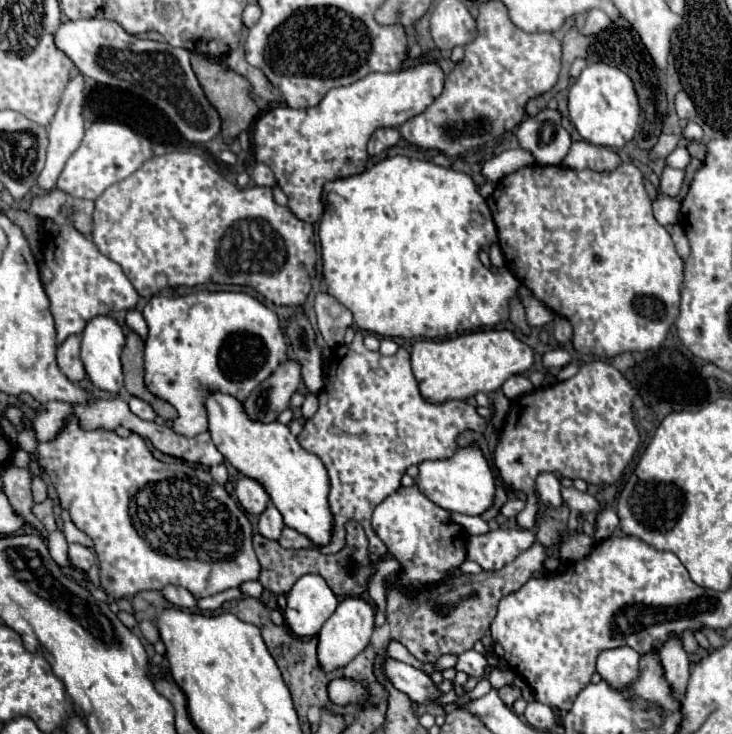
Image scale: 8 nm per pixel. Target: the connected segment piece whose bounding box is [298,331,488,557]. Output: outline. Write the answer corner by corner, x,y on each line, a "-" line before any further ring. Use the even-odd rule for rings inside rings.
356,331
354,341
348,347
338,349
330,363
332,371
328,375
328,385
318,395
320,397
320,409
306,421
298,441
300,445
318,455
330,475
330,507
334,513
334,535
332,541
320,551
326,553
338,553
346,545
346,531
344,525
348,521
358,521
366,537
370,541
370,551
374,557
386,555
386,545
378,539
370,525
372,511
378,503
382,503
388,495
392,495
400,487
400,479
406,473
410,465
420,465
426,459
448,459
458,449
456,439
464,431
478,431
484,433
488,421
476,413
476,407
468,401
446,401
442,405
432,405
422,399
418,391
418,383
410,369
410,353
400,347
392,357
382,357
380,353
368,351
364,347
364,337
360,331

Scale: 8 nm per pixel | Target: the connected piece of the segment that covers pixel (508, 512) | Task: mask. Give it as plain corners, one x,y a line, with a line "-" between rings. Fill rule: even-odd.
508,499
500,511
502,511
502,515
506,515
506,517
516,517
516,515
524,509
524,505
526,505
526,503
524,503
522,499

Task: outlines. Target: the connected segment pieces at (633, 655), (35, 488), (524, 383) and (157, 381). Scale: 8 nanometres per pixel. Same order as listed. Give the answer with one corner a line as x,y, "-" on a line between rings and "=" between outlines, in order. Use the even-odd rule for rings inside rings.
630,647
602,651
602,655
598,657
598,673
610,687
618,691
628,691
640,675
638,661
640,655
=
36,475
36,477
32,479
32,495
34,495
34,501
36,501
36,503
42,503
42,501
48,497
46,481
44,481
40,475
=
512,375
504,385
502,385
502,391
508,399
516,399
516,397
522,397
530,391
534,391
534,385
530,383
528,377
524,375
=
166,287
150,297
142,315
148,323
148,337
144,341
146,389
176,407
180,417
174,419
172,429
184,437
208,431
204,405
208,395
220,391
244,403
254,387
288,359
278,315
244,291
178,295
176,289

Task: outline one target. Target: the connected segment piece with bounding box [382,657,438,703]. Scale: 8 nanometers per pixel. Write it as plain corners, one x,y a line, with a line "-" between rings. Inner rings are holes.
384,657
382,671
386,679
402,693
406,693
416,703
438,703
438,689
432,679
412,665
396,661
392,657

